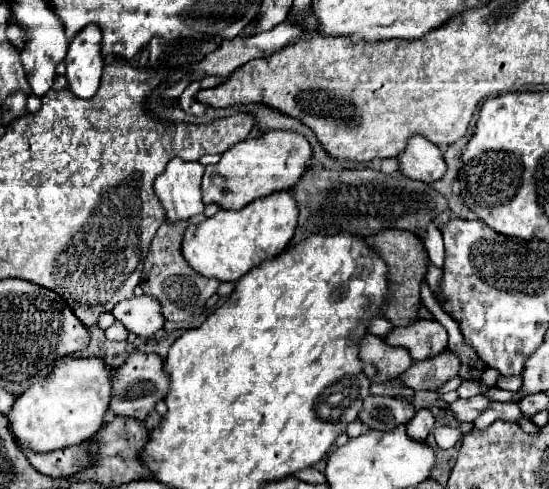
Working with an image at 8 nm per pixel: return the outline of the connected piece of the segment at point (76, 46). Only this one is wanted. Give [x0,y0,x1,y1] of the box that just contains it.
[66,25,102,99]

